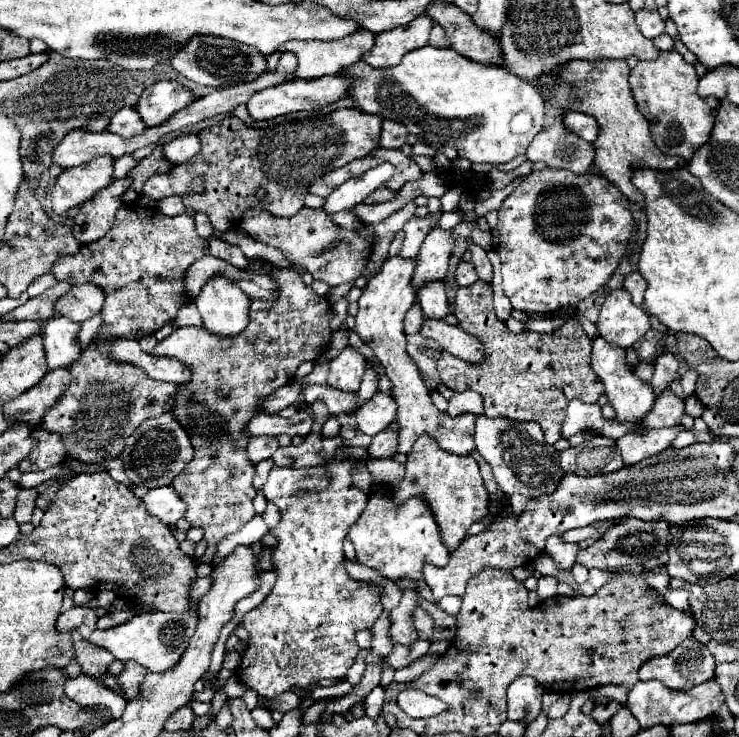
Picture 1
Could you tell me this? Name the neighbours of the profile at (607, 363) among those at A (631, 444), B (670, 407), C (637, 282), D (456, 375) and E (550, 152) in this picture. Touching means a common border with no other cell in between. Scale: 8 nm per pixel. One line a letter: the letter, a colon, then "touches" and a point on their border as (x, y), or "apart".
A: touches (637, 432)
B: touches (647, 414)
C: apart
D: touches (593, 369)
E: apart

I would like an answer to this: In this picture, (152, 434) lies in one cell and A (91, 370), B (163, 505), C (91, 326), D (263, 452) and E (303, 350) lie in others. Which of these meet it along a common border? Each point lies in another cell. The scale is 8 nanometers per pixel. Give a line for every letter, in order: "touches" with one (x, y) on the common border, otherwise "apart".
A: touches (139, 426)
B: touches (159, 486)
C: apart
D: apart
E: touches (189, 441)

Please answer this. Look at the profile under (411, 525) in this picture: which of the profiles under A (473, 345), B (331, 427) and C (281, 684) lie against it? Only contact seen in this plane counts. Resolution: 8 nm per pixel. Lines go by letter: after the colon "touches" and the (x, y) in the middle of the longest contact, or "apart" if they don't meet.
A: apart
B: apart
C: touches (358, 517)

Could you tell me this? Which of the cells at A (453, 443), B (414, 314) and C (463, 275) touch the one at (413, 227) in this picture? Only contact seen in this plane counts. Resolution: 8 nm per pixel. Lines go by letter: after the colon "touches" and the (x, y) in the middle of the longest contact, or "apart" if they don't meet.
A: touches (405, 258)
B: apart
C: apart

